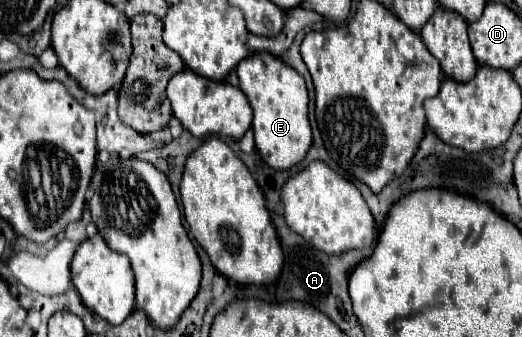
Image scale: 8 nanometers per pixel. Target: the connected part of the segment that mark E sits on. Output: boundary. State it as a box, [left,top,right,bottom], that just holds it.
[236,52,312,170]

